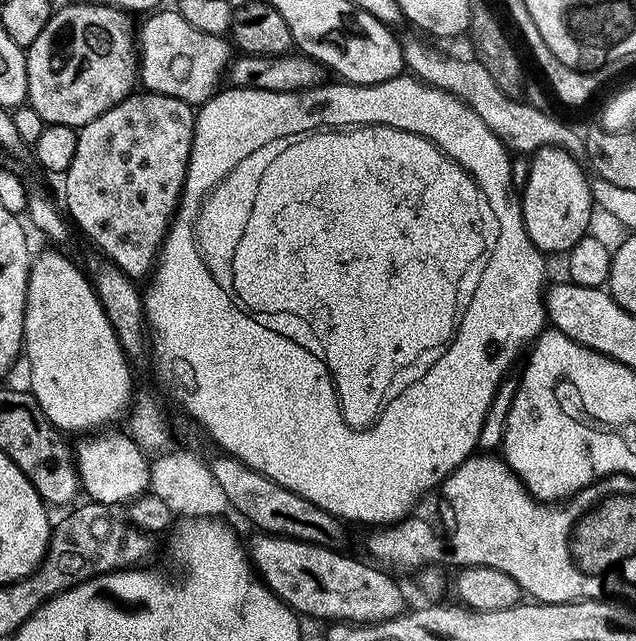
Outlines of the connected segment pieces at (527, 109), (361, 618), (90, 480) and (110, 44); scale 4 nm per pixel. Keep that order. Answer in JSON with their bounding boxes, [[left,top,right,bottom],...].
[[403,40,584,154],[246,534,402,624],[73,430,149,506],[26,2,138,130]]

